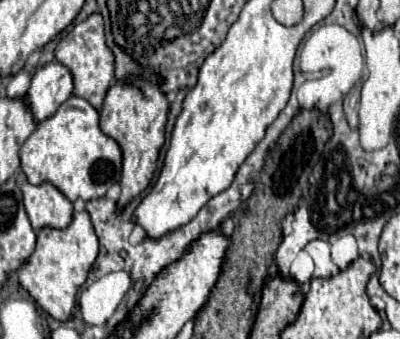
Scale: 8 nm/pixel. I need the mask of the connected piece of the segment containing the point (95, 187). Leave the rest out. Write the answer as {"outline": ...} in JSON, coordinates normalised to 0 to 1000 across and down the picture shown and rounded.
{"outline":[[[175,286],[150,310],[140,339],[105,357],[50,440],[55,504],[80,546],[130,540],[180,599],[190,587],[250,587],[300,534],[305,451],[285,410],[245,375],[245,327],[200,286]]]}

